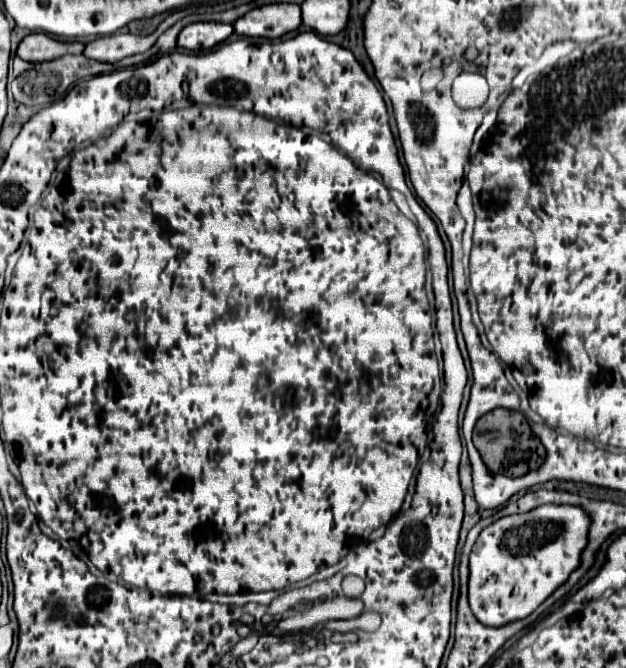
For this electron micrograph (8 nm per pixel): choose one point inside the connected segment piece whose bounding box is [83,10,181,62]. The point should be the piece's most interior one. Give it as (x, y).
(107, 48)

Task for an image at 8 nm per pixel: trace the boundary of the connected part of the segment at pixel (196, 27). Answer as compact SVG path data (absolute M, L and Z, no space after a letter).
M195 22L181 30L177 46L185 50L211 50L213 46L219 46L233 34L231 24L219 24L219 22Z

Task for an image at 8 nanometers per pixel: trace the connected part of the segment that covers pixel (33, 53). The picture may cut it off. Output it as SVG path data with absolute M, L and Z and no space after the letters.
M29 34L19 42L17 56L27 62L43 62L59 58L63 54L81 54L83 42L67 42L51 38L49 34Z

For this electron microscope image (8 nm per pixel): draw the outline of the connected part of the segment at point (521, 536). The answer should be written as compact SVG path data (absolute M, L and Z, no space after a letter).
M539 506L525 514L505 516L487 526L469 556L469 606L487 626L503 626L511 620L529 616L567 576L579 566L579 554L587 544L589 518L577 506Z

